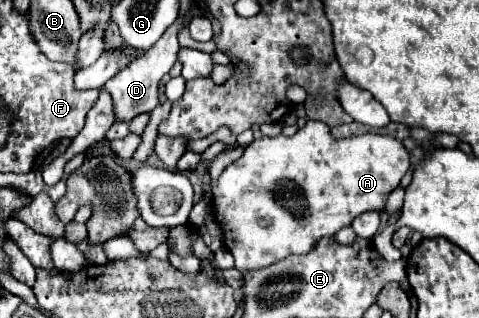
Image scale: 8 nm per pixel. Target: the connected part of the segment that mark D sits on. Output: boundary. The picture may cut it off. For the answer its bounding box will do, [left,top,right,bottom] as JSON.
[104,21,182,121]

